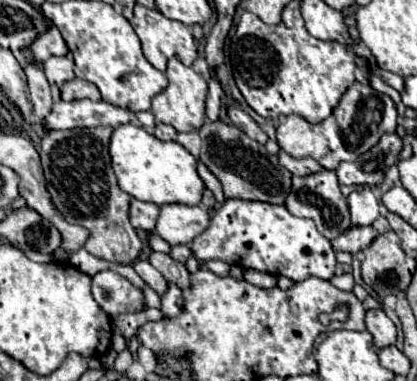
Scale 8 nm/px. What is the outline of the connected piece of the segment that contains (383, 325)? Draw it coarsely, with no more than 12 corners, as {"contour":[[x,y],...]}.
{"contour":[[382,309],[366,311],[376,347],[396,343],[396,327]]}

